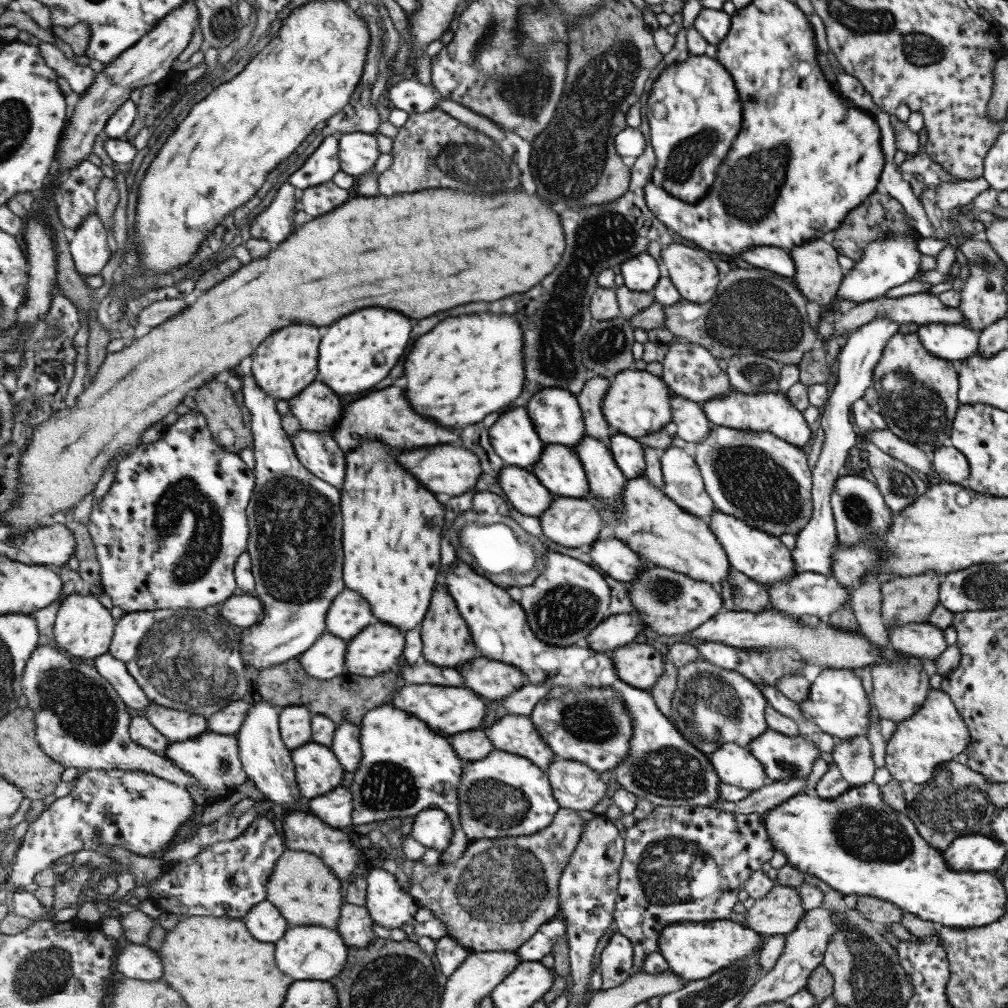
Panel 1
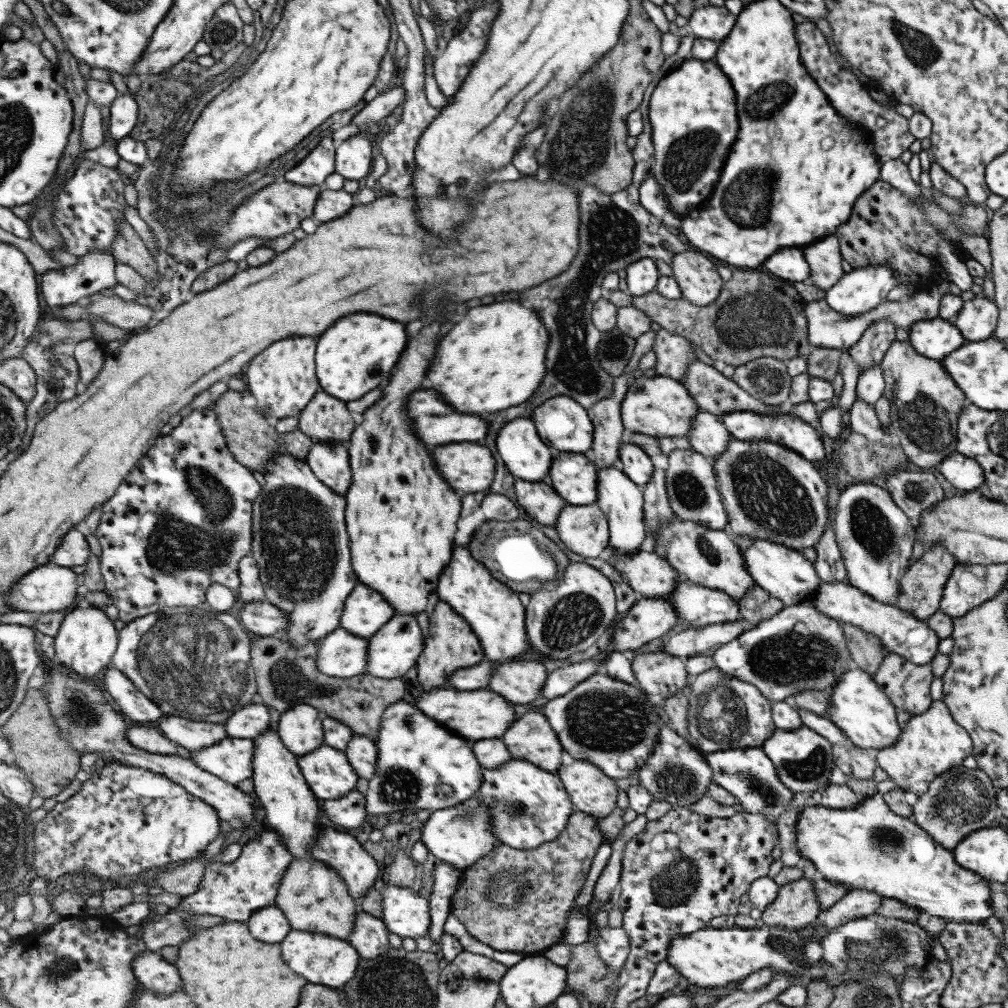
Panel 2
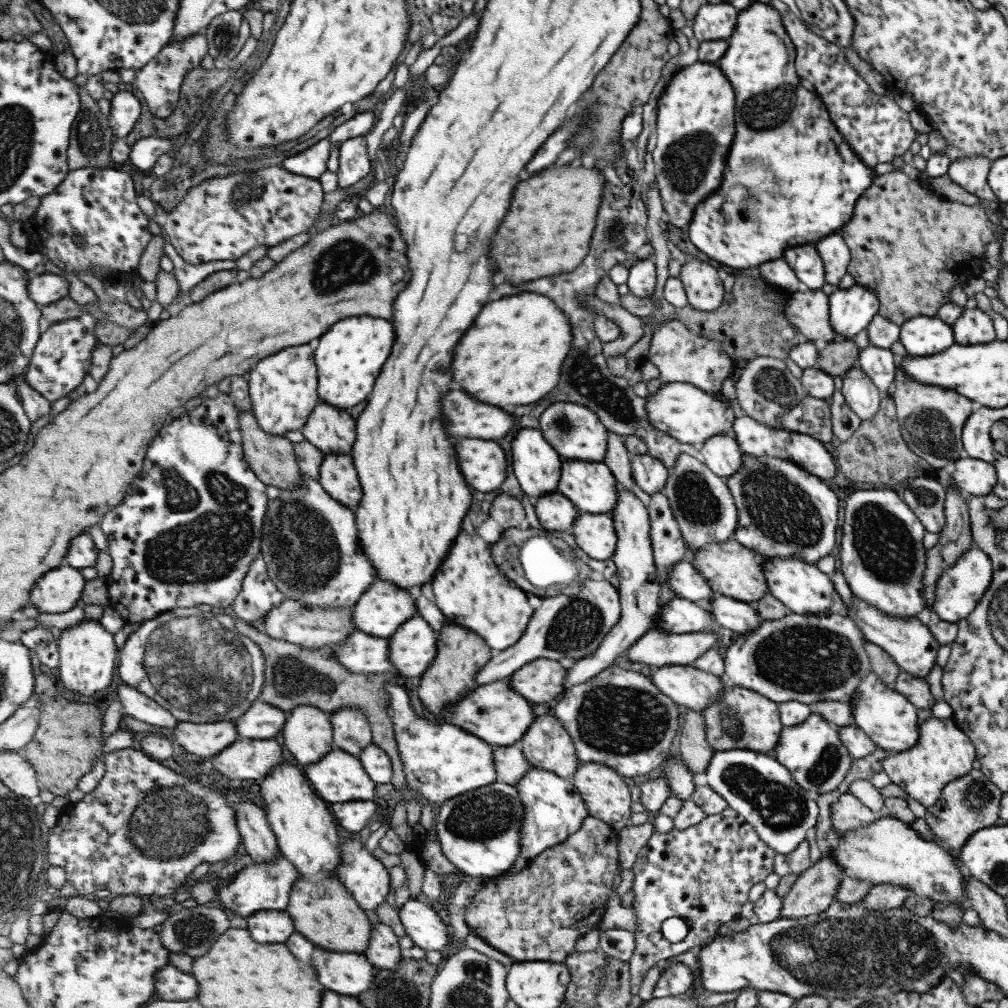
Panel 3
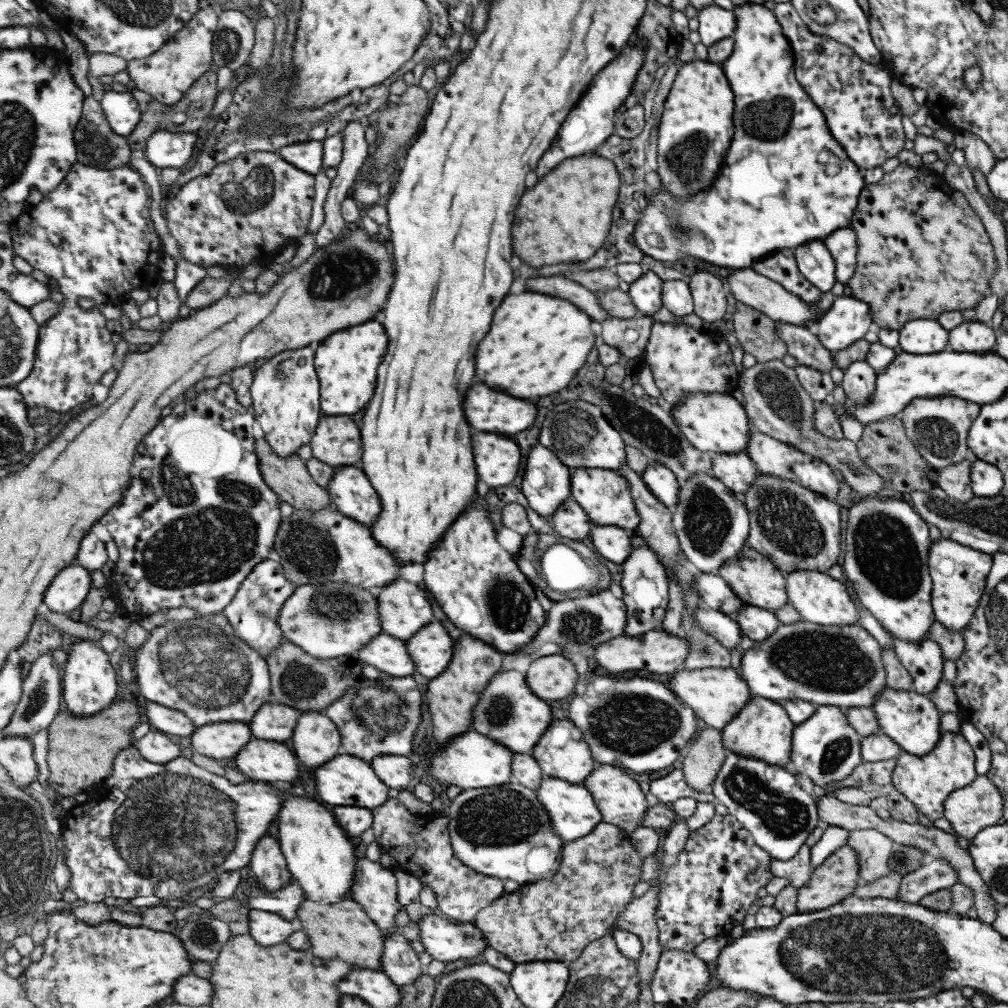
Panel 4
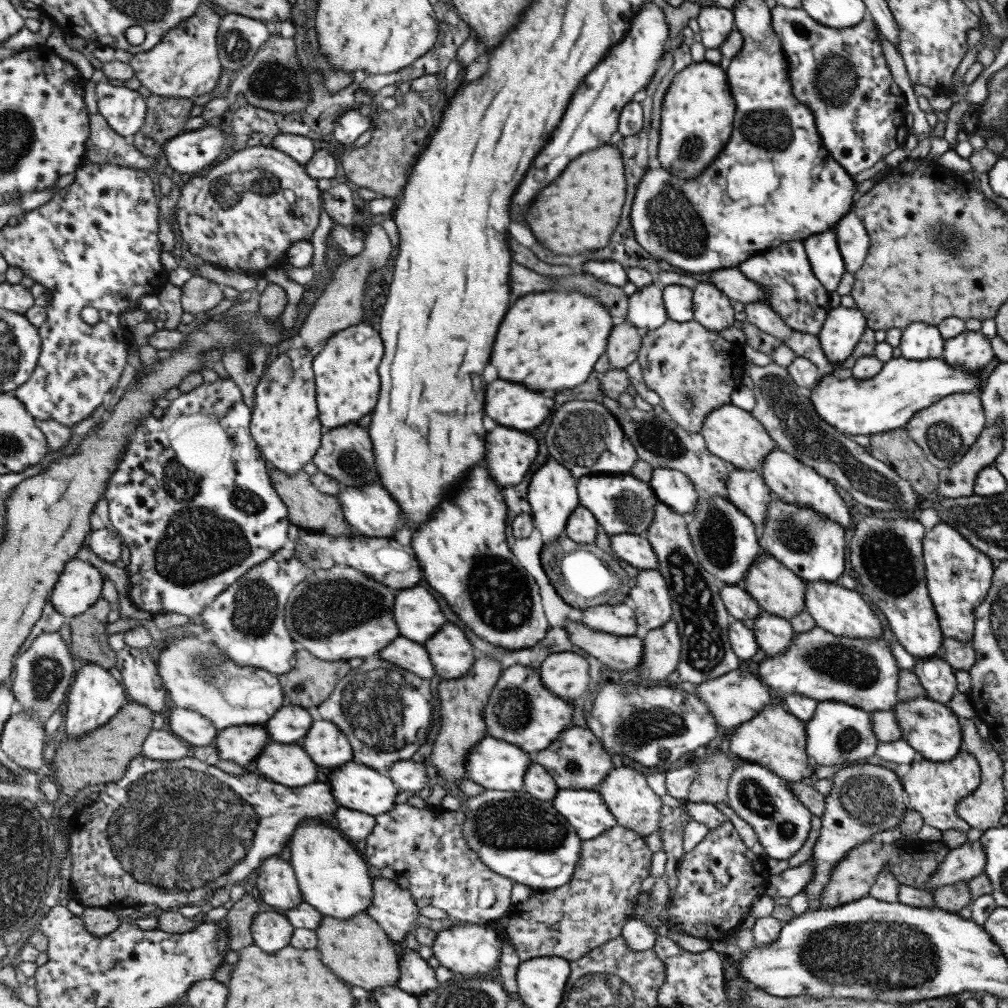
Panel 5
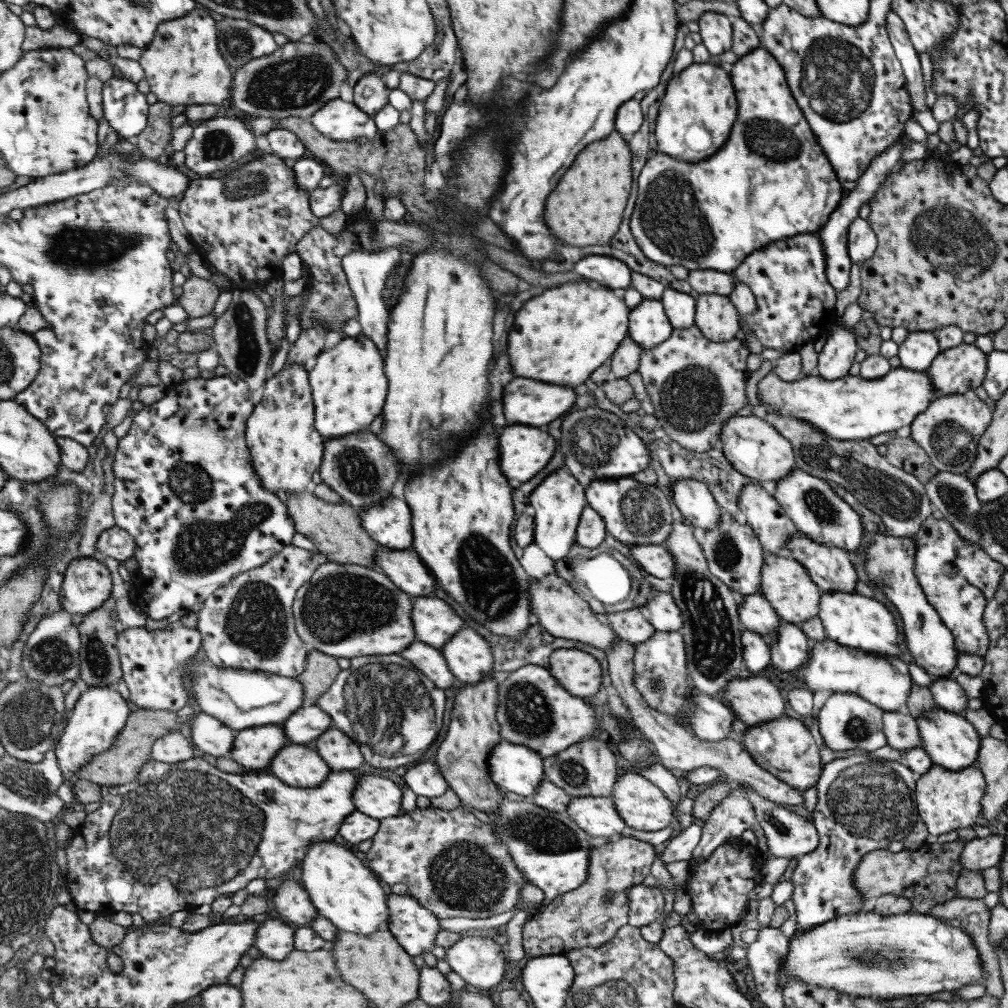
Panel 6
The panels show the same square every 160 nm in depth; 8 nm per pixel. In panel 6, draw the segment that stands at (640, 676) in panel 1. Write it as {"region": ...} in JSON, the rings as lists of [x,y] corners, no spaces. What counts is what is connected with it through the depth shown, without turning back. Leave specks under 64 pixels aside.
{"region":[[[735,677],[723,688],[723,700],[743,724],[764,723],[785,715],[779,690],[767,678]]]}

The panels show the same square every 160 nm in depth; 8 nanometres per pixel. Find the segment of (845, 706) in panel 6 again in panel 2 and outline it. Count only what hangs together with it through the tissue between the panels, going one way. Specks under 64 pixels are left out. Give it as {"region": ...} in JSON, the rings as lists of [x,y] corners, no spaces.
{"region":[[[801,725],[795,730],[775,729],[769,738],[762,742],[760,749],[775,767],[775,772],[783,786],[794,792],[814,792],[827,782],[829,770],[833,767],[832,744],[810,728]]]}

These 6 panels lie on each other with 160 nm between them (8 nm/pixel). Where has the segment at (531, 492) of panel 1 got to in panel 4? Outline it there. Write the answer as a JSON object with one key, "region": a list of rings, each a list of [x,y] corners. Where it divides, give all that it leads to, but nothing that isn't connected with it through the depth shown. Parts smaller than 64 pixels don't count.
{"region":[[[572,498],[557,505],[549,520],[561,539],[576,538],[581,540],[589,534],[591,524],[589,517]]]}

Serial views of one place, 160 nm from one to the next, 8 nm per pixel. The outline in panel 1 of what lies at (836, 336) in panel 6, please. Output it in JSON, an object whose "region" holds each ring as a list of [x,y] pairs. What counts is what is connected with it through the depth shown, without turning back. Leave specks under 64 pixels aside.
{"region":[[[916,233],[915,237],[913,235],[891,235],[868,242],[859,260],[854,261],[852,269],[843,273],[834,298],[837,298],[840,303],[859,304],[869,301],[869,298],[883,297],[883,294],[893,286],[899,286],[911,280],[918,272],[921,255],[917,251],[917,239]]]}

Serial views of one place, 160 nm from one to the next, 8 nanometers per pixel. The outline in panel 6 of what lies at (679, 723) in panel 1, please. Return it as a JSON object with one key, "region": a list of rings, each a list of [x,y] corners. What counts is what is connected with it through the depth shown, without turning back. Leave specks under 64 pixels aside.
{"region":[[[787,715],[747,726],[742,747],[763,770],[797,790],[804,791],[815,785],[820,777],[822,766],[813,737],[801,721]]]}

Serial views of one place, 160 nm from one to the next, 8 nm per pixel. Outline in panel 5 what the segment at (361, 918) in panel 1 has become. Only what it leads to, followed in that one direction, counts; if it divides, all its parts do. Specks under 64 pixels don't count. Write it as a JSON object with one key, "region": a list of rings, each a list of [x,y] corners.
{"region":[[[406,948],[402,955],[402,975],[397,986],[403,992],[416,997],[441,986],[435,980],[434,969],[420,958],[418,952]]]}

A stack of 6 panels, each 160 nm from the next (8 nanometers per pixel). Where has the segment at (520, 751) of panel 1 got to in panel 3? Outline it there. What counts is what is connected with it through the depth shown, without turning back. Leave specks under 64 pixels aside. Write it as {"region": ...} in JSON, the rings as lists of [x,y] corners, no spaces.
{"region":[[[554,715],[535,716],[520,741],[531,767],[548,770],[559,778],[569,780],[580,763],[571,738]]]}

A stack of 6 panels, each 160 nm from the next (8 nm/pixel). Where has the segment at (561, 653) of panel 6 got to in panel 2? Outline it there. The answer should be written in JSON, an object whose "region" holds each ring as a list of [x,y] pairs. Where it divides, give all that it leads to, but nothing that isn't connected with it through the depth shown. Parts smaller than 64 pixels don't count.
{"region":[[[537,660],[502,661],[491,669],[486,688],[512,704],[527,704],[537,698],[546,674]]]}

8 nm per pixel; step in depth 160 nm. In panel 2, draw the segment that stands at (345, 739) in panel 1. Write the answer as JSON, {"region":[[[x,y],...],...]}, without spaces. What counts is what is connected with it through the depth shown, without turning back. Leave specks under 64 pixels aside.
{"region":[[[354,734],[344,750],[358,778],[369,780],[374,773],[376,748],[374,742],[363,735]]]}

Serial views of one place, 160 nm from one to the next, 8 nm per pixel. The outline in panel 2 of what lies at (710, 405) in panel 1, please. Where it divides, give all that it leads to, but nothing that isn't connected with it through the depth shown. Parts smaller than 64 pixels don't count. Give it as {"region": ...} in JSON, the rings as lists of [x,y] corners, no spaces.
{"region":[[[751,410],[721,414],[717,417],[727,432],[740,441],[769,441],[796,452],[809,462],[823,461],[825,453],[821,443],[821,434],[817,433],[811,426],[801,422],[797,416],[763,416],[755,414]]]}

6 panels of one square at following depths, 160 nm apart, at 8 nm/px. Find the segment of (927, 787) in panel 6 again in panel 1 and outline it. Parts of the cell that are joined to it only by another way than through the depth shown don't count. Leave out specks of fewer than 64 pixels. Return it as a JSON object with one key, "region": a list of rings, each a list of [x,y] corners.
{"region":[[[930,688],[922,705],[909,718],[896,721],[895,723],[896,728],[889,737],[889,740],[885,743],[884,767],[888,770],[893,780],[900,782],[904,786],[921,784],[929,780],[929,777],[938,766],[941,766],[942,763],[949,762],[951,759],[955,759],[955,756],[959,752],[964,752],[970,741],[965,723],[962,721],[950,698],[940,688]]]}

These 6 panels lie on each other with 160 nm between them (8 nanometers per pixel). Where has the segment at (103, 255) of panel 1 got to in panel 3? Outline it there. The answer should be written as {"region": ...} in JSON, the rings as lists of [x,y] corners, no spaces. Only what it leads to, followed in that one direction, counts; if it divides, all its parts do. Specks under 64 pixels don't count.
{"region":[[[43,272],[32,274],[30,279],[30,295],[37,304],[47,306],[53,302],[63,300],[71,292],[71,282],[61,275]]]}

